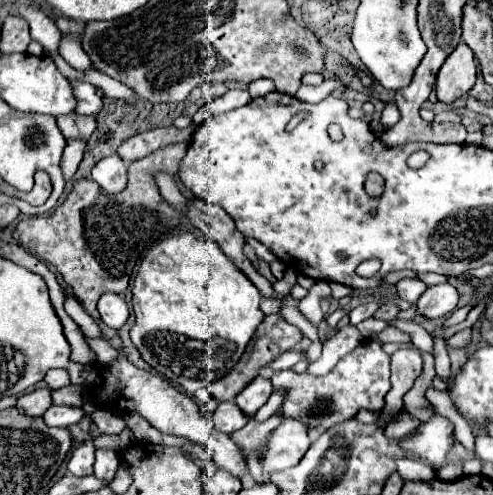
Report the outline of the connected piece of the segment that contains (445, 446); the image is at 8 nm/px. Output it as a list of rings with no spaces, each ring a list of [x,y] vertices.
[[[435,413],[435,417],[423,423],[417,429],[415,437],[405,439],[401,447],[405,451],[417,453],[421,459],[433,465],[441,465],[451,449],[451,437],[453,437],[453,423]]]

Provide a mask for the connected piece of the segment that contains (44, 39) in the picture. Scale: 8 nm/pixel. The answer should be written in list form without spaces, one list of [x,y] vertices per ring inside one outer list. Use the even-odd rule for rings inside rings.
[[[23,5],[21,15],[29,21],[31,35],[37,43],[43,45],[45,53],[55,53],[59,49],[59,39],[61,39],[57,25],[45,13],[39,13],[39,9],[27,9],[27,5]]]

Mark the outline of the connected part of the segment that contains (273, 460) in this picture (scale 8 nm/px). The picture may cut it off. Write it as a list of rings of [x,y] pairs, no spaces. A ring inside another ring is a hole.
[[[285,419],[269,437],[269,449],[263,457],[263,473],[283,471],[301,461],[311,445],[309,427],[301,421]]]

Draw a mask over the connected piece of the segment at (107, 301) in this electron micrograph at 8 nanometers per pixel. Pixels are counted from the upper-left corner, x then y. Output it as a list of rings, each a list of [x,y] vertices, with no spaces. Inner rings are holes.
[[[105,293],[101,299],[99,299],[99,315],[101,315],[101,321],[111,327],[111,329],[121,329],[129,317],[129,307],[125,303],[125,297],[123,295],[115,295],[115,293]]]

